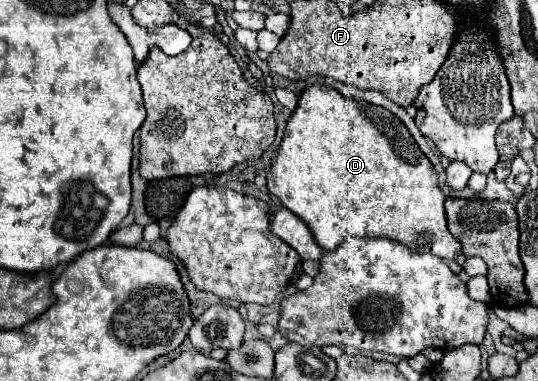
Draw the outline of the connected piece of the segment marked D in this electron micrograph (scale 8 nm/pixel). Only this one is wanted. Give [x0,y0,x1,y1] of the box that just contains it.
[267,85,461,259]

